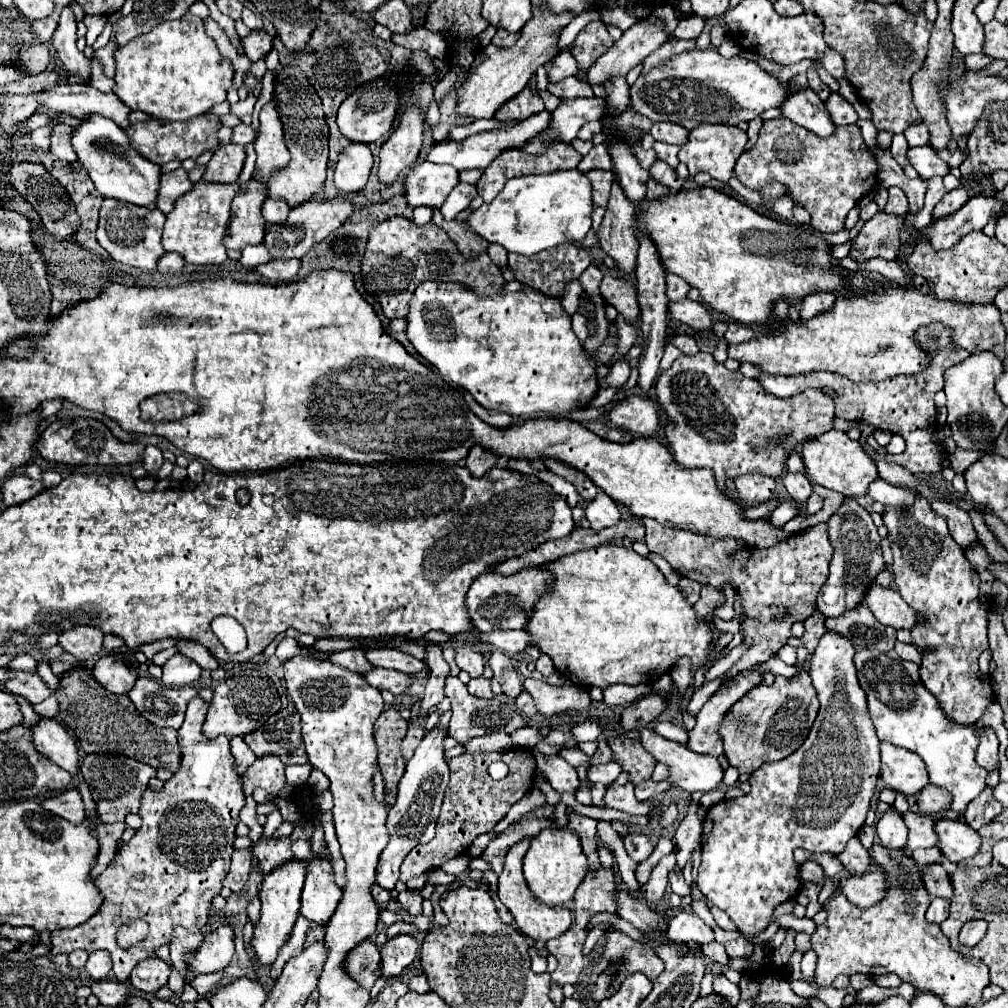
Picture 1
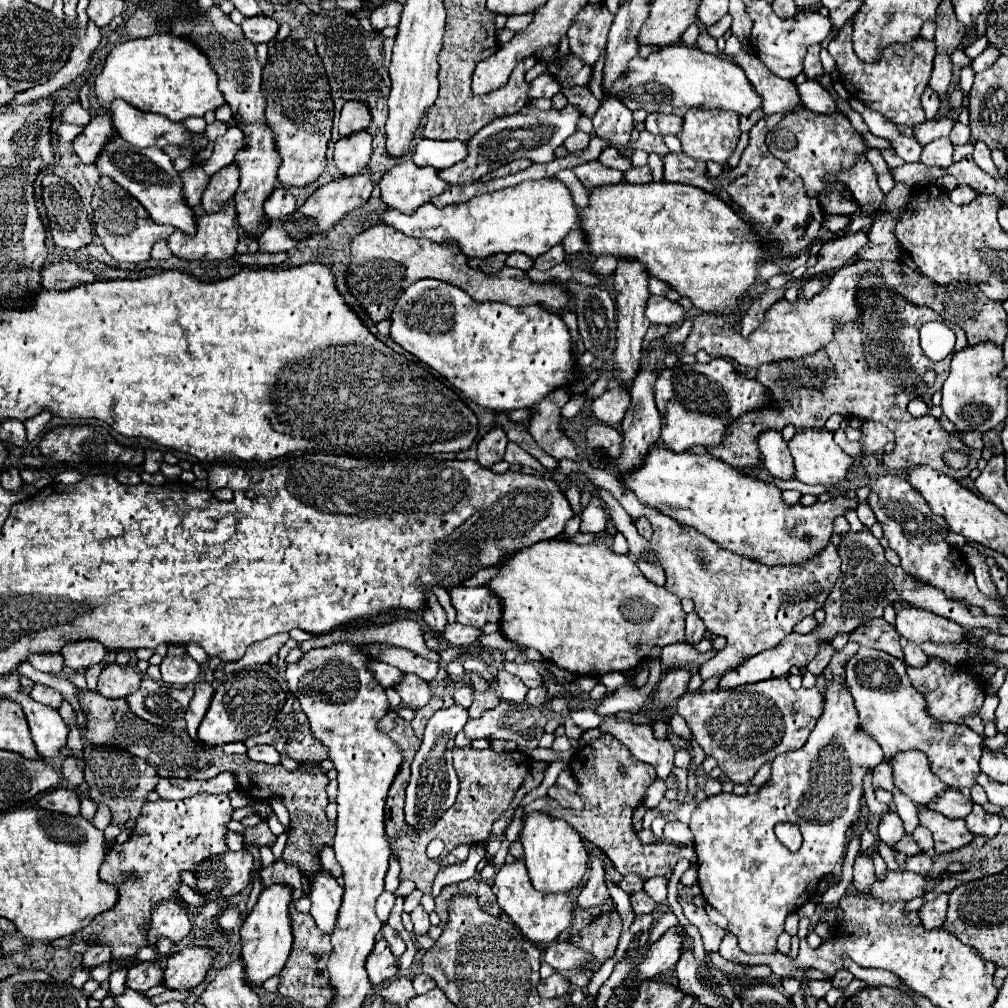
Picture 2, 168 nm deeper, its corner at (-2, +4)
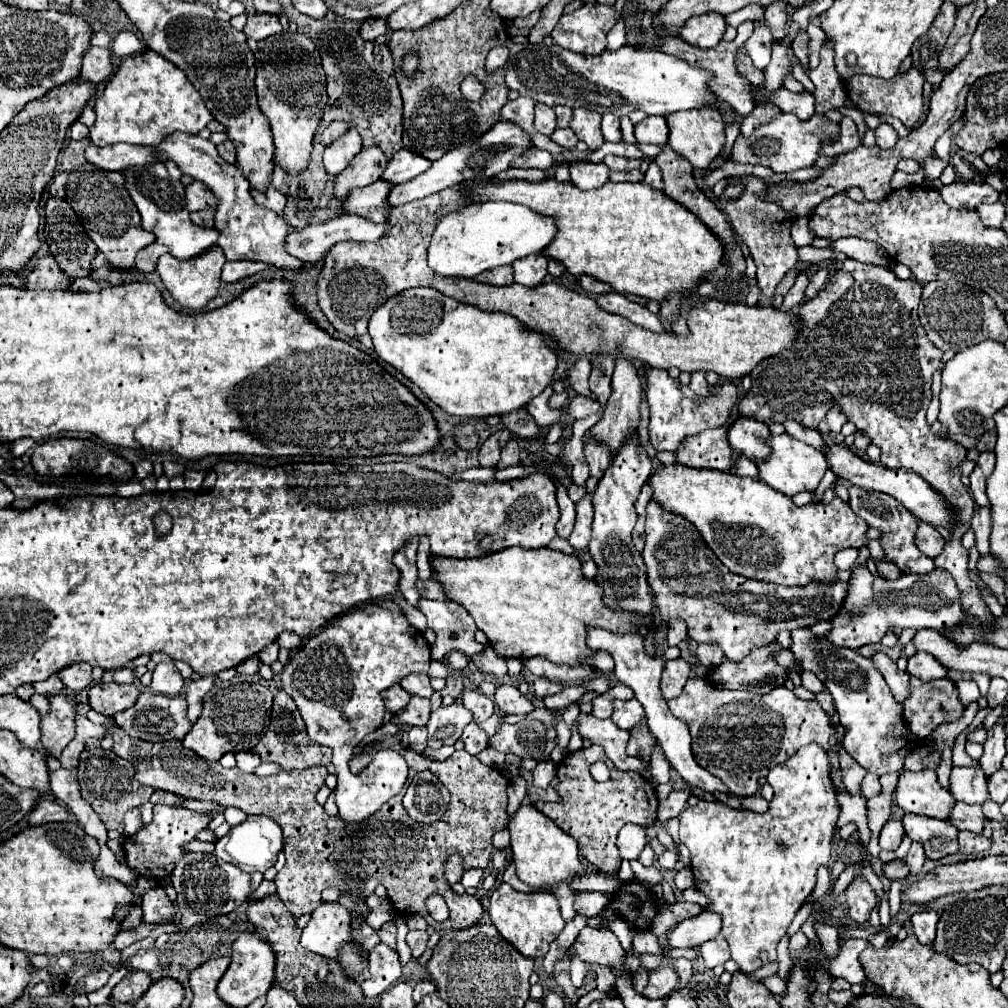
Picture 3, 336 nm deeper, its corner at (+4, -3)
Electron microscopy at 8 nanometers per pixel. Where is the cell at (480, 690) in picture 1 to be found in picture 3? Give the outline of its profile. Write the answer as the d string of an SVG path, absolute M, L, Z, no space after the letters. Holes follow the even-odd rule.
M471 721L463 735L461 735L461 741L465 743L465 751L471 753L471 755L479 755L483 749L487 749L487 743L489 743L489 735L475 723Z

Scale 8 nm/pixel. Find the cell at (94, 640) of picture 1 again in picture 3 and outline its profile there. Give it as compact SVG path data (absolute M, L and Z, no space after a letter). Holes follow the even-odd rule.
M75 663L75 665L69 665L69 667L61 669L61 673L57 673L57 675L65 683L65 687L69 687L73 691L81 691L93 681L91 669L93 667L89 663Z

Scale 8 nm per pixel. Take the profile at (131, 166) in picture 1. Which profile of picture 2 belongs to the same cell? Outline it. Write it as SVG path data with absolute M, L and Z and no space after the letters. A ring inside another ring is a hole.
M113 136L103 146L103 152L99 154L95 168L99 174L109 176L113 182L117 182L121 188L125 188L133 198L141 202L141 206L149 212L153 222L157 224L171 224L185 234L195 232L195 220L193 210L183 202L181 194L181 180L179 174L173 168L173 162L161 148L135 148L133 144L127 144L119 136Z

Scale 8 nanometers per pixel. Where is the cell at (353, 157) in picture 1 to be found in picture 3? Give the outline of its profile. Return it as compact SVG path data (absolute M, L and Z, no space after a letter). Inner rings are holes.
M349 127L349 131L341 135L341 139L335 139L331 145L325 147L323 163L327 173L339 175L359 151L361 151L361 137L357 131L353 131L353 127Z

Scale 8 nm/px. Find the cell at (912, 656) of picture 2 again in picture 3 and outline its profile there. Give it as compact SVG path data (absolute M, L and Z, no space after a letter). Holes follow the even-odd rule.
M917 653L909 657L907 673L913 677L919 677L921 681L933 681L947 677L947 669L929 653Z

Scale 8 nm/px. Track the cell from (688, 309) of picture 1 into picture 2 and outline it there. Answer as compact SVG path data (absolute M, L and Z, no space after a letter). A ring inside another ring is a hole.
M649 296L647 302L647 318L653 324L681 324L687 318L685 308L679 302L671 302L665 296Z

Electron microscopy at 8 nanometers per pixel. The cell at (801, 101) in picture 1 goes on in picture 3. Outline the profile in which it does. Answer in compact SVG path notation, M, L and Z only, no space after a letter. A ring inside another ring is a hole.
M747 21L747 23L741 23L737 27L737 37L729 43L729 41L721 41L717 43L717 47L711 47L711 49L699 49L699 47L693 47L689 43L685 43L683 39L677 39L677 37L669 37L669 39L661 39L659 43L659 51L665 51L669 55L675 55L683 61L687 61L689 65L693 67L699 67L699 69L705 69L713 75L713 79L707 83L707 87L715 93L715 97L723 99L725 103L729 103L739 115L749 115L753 111L753 97L751 97L751 91L749 91L749 81L745 77L741 77L737 71L735 71L735 57L737 57L737 49L745 43L745 39L749 39L749 35L753 33L753 23Z

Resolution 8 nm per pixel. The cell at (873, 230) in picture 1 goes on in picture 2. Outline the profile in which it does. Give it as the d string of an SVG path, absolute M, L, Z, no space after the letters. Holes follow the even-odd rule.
M851 232L845 238L837 238L837 240L829 240L823 244L821 248L821 258L813 268L807 268L807 272L803 274L803 278L811 278L817 274L823 274L827 270L837 270L835 266L845 266L849 262L855 260L855 256L859 254L861 248L865 248L869 244L869 238L865 232Z

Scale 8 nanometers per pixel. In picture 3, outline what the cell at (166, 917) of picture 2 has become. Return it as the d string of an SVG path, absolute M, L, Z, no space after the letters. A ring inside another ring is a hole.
M151 887L143 895L143 921L147 923L171 923L175 921L175 905L169 901L163 887Z

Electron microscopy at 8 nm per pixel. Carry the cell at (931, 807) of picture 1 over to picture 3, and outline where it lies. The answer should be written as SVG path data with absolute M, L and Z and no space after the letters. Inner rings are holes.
M957 803L951 811L949 823L953 823L957 829L965 829L971 833L981 833L985 815L981 811L981 805L967 805L967 803Z

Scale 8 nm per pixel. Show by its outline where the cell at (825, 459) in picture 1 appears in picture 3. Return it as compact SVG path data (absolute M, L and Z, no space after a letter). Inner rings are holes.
M787 433L775 435L775 437L771 435L771 439L767 443L771 447L769 457L765 457L763 461L755 461L757 471L759 471L759 479L763 483L771 485L773 489L777 489L789 497L793 497L795 493L801 493L801 491L815 491L817 489L821 477L827 471L827 461L821 451L817 451L815 447L811 447L807 443L793 439Z

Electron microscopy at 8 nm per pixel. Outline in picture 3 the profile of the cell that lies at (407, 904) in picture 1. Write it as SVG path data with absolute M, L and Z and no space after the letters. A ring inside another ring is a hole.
M409 931L409 933L407 933L407 943L409 943L411 953L413 953L415 959L421 957L421 953L423 953L425 947L427 947L427 941L429 941L427 931Z

